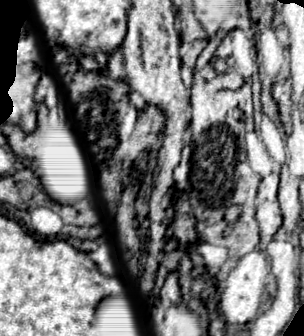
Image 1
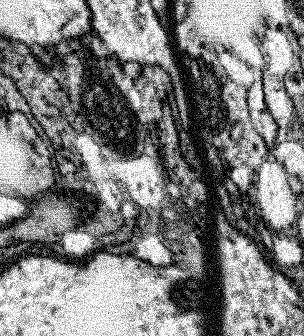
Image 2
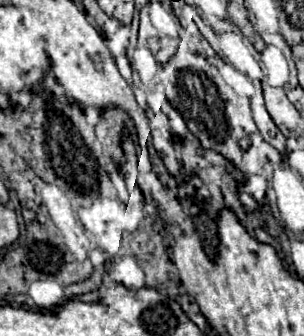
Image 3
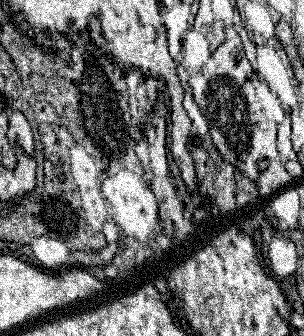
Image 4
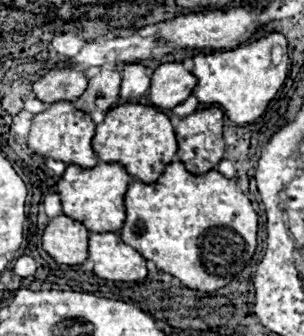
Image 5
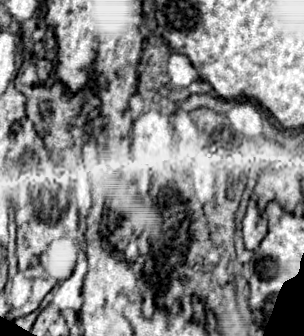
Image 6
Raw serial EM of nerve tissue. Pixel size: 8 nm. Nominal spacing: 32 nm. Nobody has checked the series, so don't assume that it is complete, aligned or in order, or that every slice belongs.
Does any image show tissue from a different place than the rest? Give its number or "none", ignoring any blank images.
5

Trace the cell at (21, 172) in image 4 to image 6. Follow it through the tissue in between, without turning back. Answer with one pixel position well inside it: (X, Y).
(284, 187)

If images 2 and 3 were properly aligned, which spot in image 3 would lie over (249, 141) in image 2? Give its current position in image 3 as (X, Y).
(261, 153)

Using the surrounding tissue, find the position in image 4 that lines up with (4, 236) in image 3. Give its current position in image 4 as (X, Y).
(20, 183)

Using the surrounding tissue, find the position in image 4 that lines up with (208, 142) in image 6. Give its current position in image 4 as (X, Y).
(79, 221)

